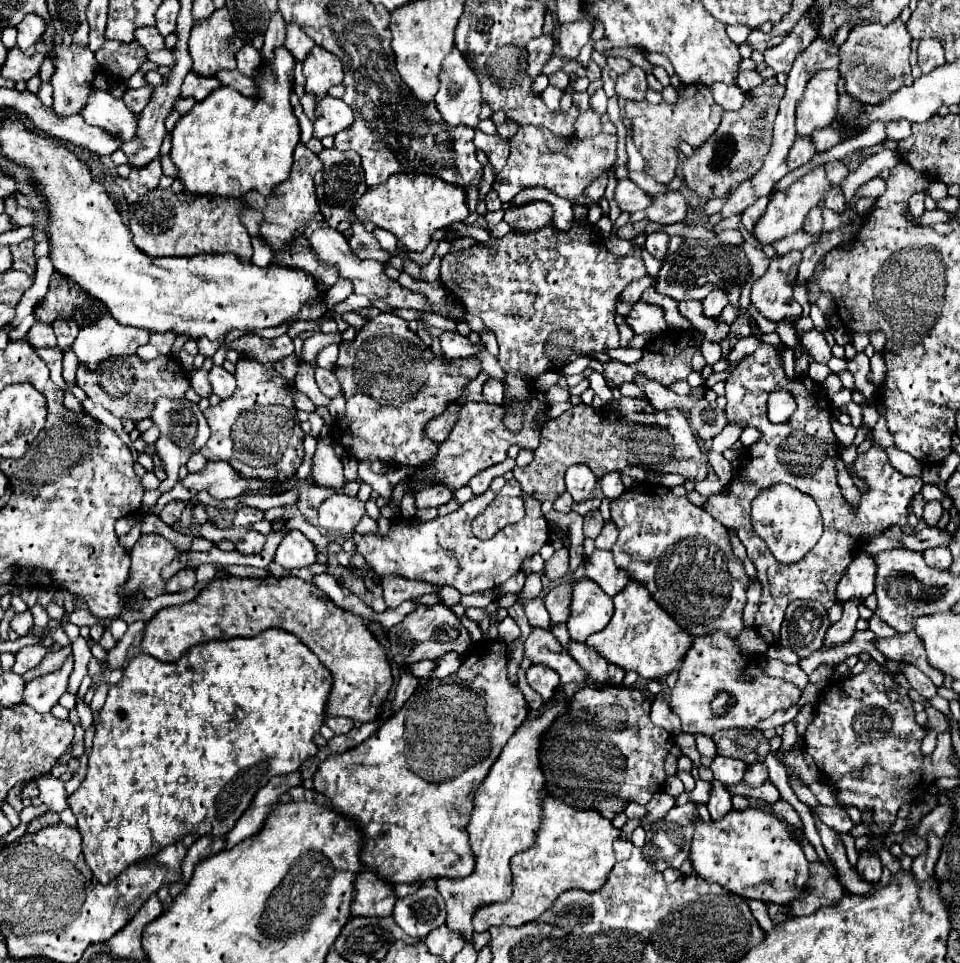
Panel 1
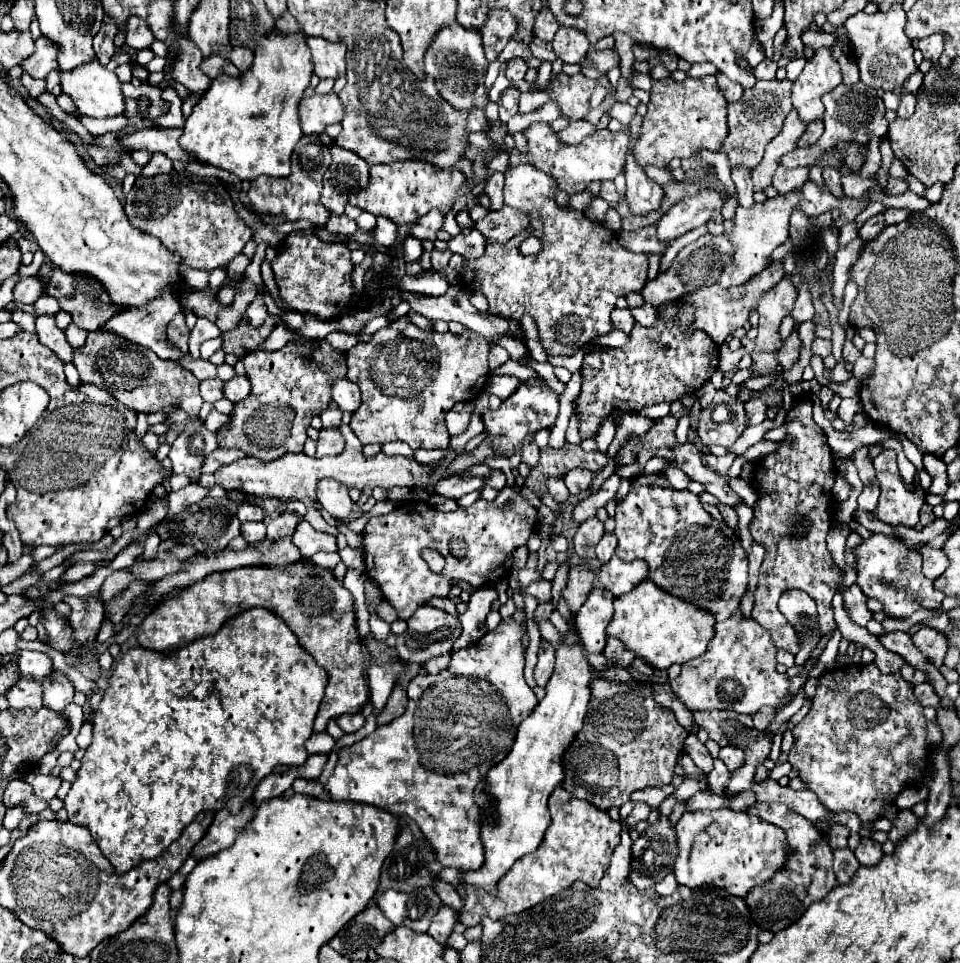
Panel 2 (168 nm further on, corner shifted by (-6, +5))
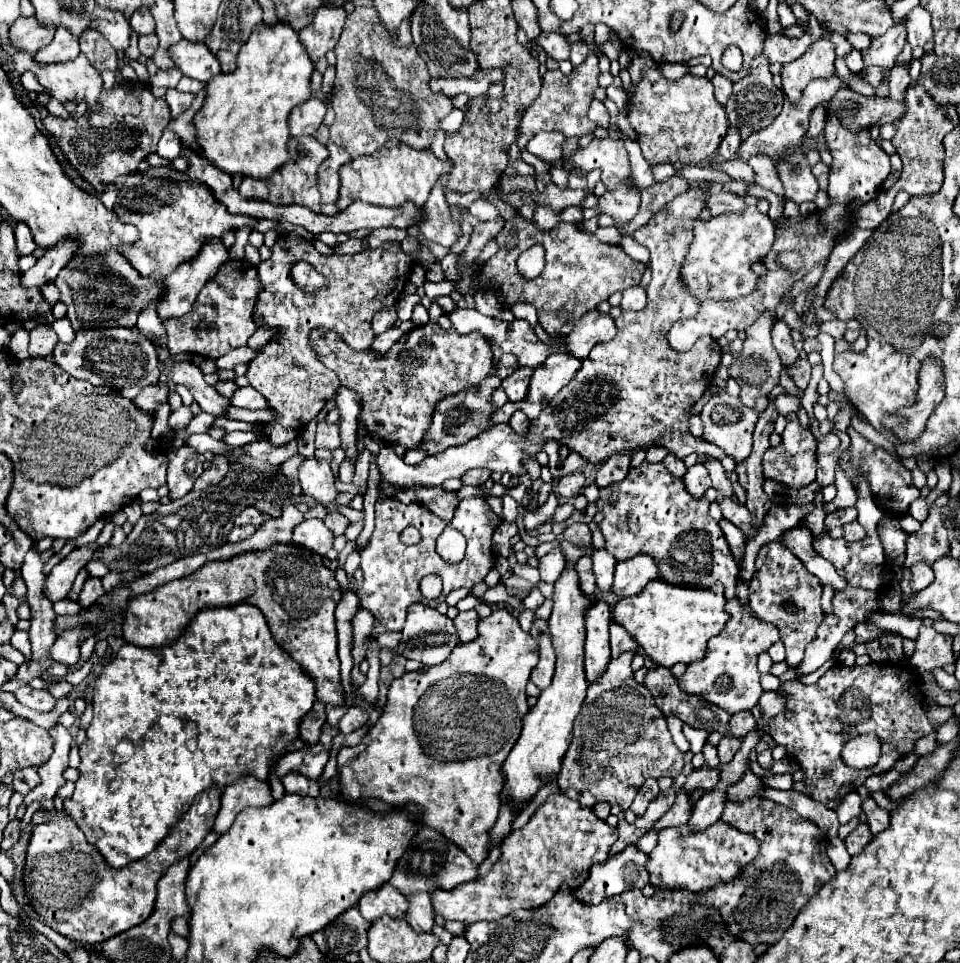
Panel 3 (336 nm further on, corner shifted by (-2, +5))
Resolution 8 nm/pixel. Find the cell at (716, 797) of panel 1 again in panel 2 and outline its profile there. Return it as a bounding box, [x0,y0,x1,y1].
[707,758,729,796]

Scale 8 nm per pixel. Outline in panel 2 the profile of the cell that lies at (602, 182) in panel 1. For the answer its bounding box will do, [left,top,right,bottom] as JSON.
[567,192,593,210]

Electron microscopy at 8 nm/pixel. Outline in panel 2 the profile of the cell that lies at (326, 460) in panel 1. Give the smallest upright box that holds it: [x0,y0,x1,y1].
[315,428,345,456]

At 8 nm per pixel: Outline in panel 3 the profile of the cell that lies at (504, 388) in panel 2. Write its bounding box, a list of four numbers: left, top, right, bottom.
[501,366,533,402]

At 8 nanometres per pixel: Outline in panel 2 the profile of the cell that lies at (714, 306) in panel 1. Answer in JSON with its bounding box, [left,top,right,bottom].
[717,192,799,288]

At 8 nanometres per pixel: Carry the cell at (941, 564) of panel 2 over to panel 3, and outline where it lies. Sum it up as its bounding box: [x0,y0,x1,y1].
[911,564,933,590]

